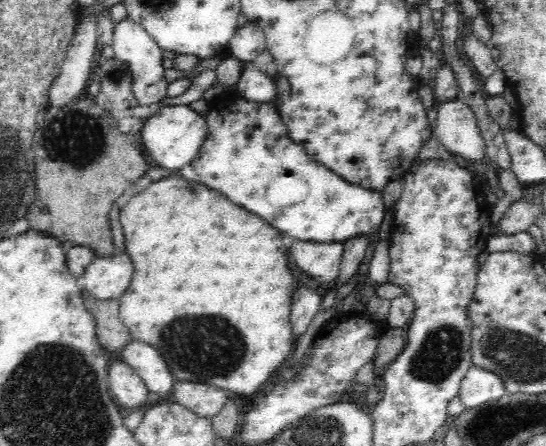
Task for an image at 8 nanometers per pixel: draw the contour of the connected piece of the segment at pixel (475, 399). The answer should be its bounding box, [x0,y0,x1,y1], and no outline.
[459,364,506,409]

